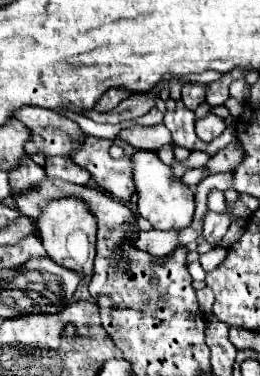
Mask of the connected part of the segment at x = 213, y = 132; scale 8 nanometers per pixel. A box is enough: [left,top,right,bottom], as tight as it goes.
[195,114,225,142]

